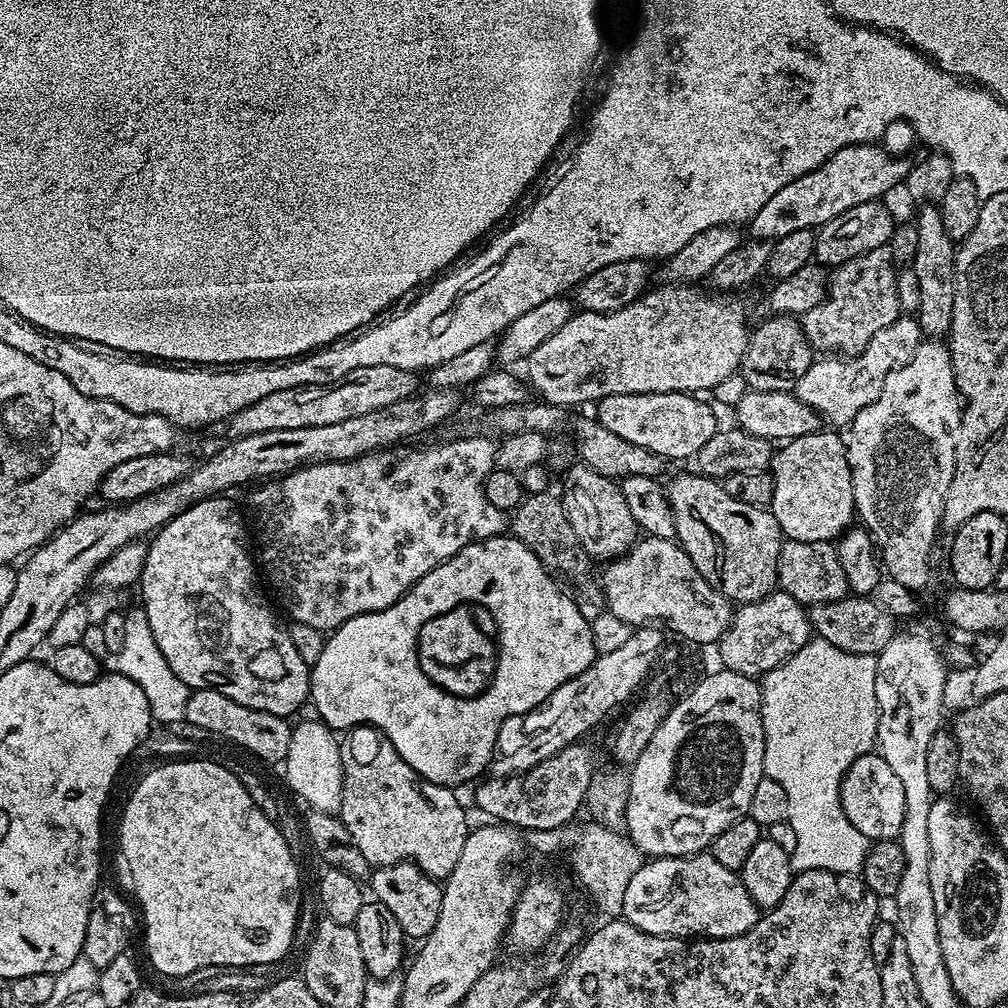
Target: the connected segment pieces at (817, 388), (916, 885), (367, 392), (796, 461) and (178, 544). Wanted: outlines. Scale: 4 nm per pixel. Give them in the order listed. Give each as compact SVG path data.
M901 315L900 319L890 326L878 330L878 334L870 338L863 350L849 359L852 360L849 364L843 364L840 361L843 359L836 354L813 359L806 374L802 374L799 380L795 381L794 394L803 404L813 408L827 423L829 420L832 424L847 426L863 408L876 400L876 394L886 382L888 375L906 366L906 362L914 356L914 350L920 345L921 339L919 323L911 315Z
M928 868L919 869L918 876L920 877L915 880L912 874L905 875L894 897L899 918L906 920L906 942L908 944L905 952L906 959L912 964L915 984L919 988L924 1005L962 1004L953 988L952 978L944 963L944 954L941 952L940 935L937 930L939 911L933 898Z
M362 366L358 370L350 370L338 382L328 385L306 385L301 388L291 388L290 390L278 390L274 394L268 394L266 398L259 399L258 402L238 410L232 419L227 421L228 436L249 436L250 434L262 434L262 430L298 430L302 426L334 426L334 422L346 422L346 418L358 418L361 414L366 414L370 410L382 410L394 406L407 396L417 395L416 372L410 370L398 370L398 366Z
M817 430L787 441L775 449L772 457L770 471L774 498L770 511L789 540L836 542L857 519L845 441L824 431Z
M221 494L211 496L209 500L199 500L194 506L182 510L182 514L178 514L170 523L165 524L159 532L151 537L146 562L142 566L142 574L138 581L140 596L144 599L142 607L145 614L148 615L148 625L152 627L153 632L158 634L160 649L166 658L166 662L170 662L174 674L178 674L178 678L182 678L182 682L187 684L189 689L213 688L222 694L226 694L226 698L234 698L234 702L238 702L242 706L250 706L250 710L262 710L266 714L292 718L299 713L302 705L309 703L312 690L310 665L302 662L298 650L294 650L294 642L290 642L288 628L276 621L276 616L272 613L267 598L260 593L260 588L256 585L258 564L250 551L250 540L246 535L245 525L243 528L239 524L240 516L232 509L232 504L228 499L227 495Z

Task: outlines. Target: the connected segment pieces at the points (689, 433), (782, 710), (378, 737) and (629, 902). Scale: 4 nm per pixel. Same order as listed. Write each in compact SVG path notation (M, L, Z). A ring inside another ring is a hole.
M647 392L646 394L614 394L604 396L595 405L595 419L606 430L642 446L654 454L663 456L665 461L684 460L695 457L706 442L718 431L716 416L711 403L703 404L703 399L686 392Z
M816 638L802 650L798 650L797 656L791 656L787 664L779 664L772 672L765 672L762 676L762 711L764 714L764 775L769 780L778 782L786 790L788 798L788 821L793 824L798 836L798 844L791 854L793 873L806 870L824 869L831 872L843 872L856 874L863 869L864 860L868 856L870 841L867 836L858 831L846 818L844 809L840 807L840 783L848 774L848 769L864 757L876 744L876 718L878 715L878 677L876 674L876 656L865 655L863 652L850 654L846 650L831 647L826 641Z
M357 726L347 736L348 745L346 742L342 748L344 788L338 817L348 828L352 845L359 852L359 859L372 864L371 866L401 864L403 860L411 860L433 880L447 880L458 866L458 858L462 858L462 846L466 846L470 831L468 816L464 813L459 798L452 793L455 791L447 784L436 784L417 776L416 771L404 761L398 750L394 750L394 746L380 729Z
M697 854L661 856L644 862L626 888L622 916L629 924L638 926L638 930L655 936L719 938L737 936L750 930L756 925L758 909L737 873L726 870L726 866L722 866L722 862L715 860L711 854Z

